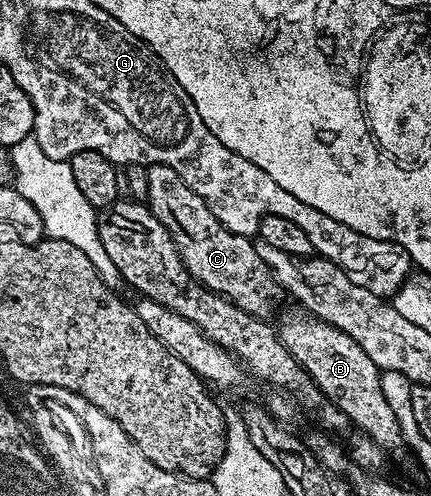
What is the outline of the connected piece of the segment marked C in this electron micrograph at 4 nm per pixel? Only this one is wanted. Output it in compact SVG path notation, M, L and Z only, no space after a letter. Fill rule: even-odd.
M158 163L149 167L147 173L147 206L155 218L164 225L166 233L173 238L177 252L181 254L183 265L187 265L187 269L201 286L221 295L224 299L231 301L239 309L251 313L257 319L268 320L273 317L269 315L276 313L277 302L281 299L281 291L283 295L283 287L277 284L278 276L263 261L263 257L259 257L256 242L250 236L228 231L215 217L215 213L211 213L205 199L199 197L199 193L195 193L191 189L191 185L187 185L187 181L183 181L183 177L179 177L179 173L175 173L175 169Z

